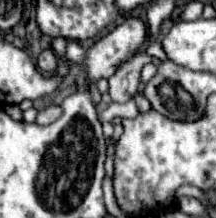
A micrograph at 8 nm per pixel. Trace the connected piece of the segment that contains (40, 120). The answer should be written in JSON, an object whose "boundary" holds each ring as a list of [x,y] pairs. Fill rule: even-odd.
{"boundary":[[[50,105],[42,111],[38,111],[38,117],[36,117],[36,125],[50,125],[58,115],[62,113],[62,109],[58,105]]]}

